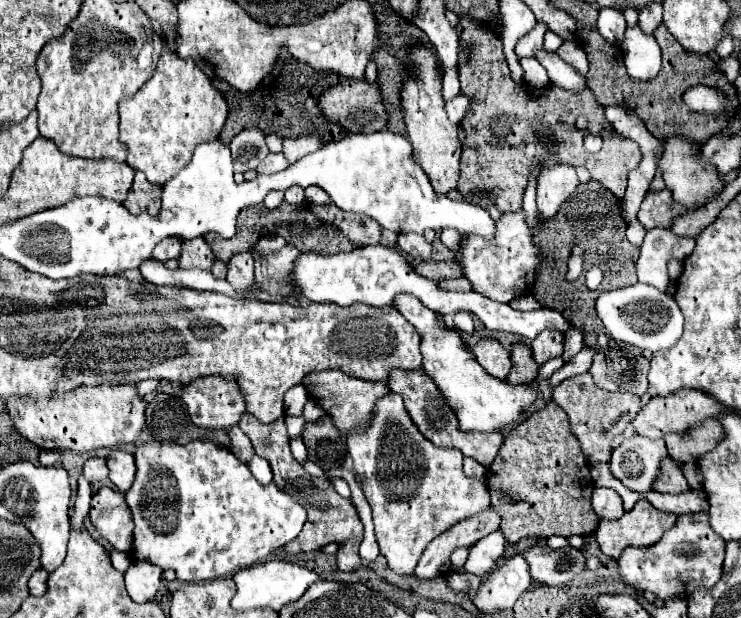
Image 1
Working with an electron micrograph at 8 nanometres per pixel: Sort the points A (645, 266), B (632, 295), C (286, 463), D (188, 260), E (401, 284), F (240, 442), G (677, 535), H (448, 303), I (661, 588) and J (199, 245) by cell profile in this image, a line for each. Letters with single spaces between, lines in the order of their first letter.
A
B
C
D J
E H
F
G I

